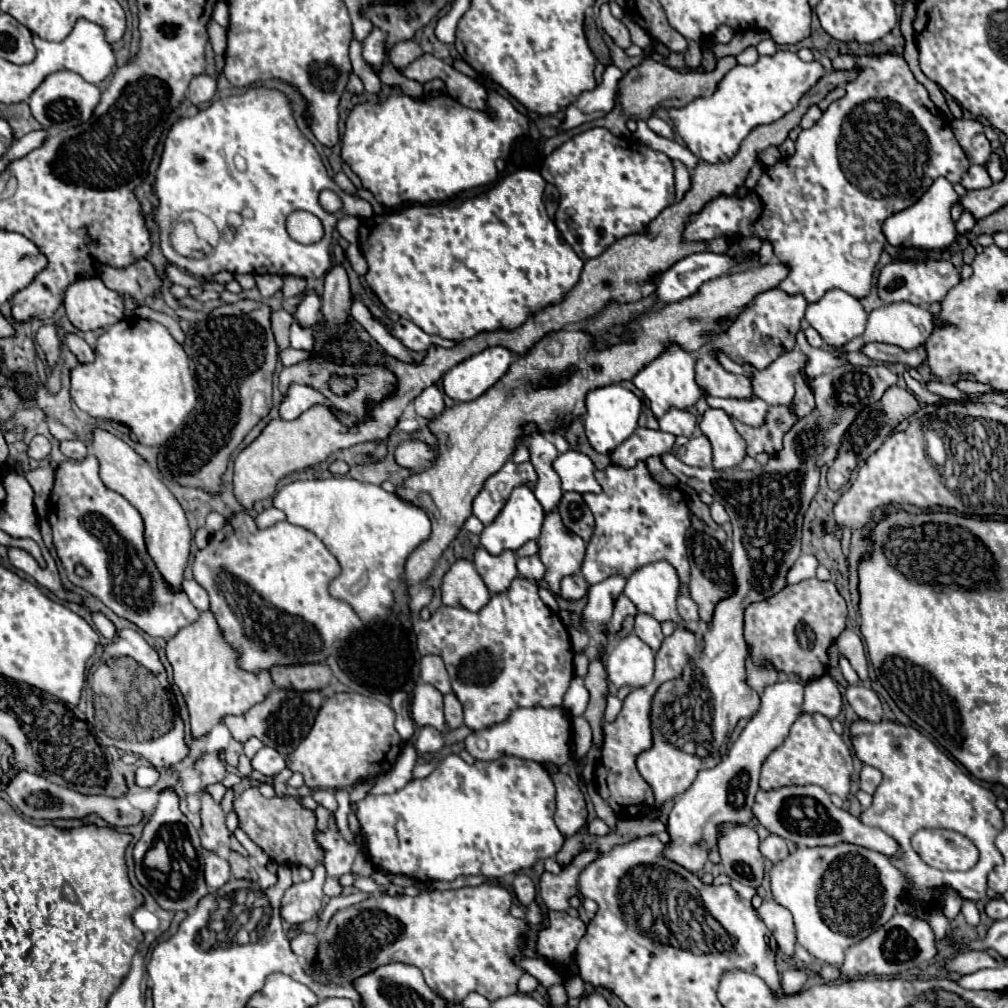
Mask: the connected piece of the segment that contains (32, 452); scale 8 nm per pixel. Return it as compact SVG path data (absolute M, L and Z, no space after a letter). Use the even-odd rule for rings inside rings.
M33 436L31 444L29 444L29 450L27 450L29 458L33 458L33 460L43 460L43 458L49 456L49 452L51 452L49 440L47 440L45 436Z

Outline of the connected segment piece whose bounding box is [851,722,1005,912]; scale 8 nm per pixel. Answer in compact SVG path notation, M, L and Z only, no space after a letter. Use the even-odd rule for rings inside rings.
M889 722L889 746L885 752L879 750L879 746L875 744L873 738L857 738L857 742L851 736L851 742L855 746L855 752L859 756L859 760L863 764L869 764L877 770L881 770L883 780L879 784L879 788L873 794L873 804L869 808L865 808L861 812L861 822L867 826L875 826L881 828L885 834L889 834L901 848L901 858L889 858L893 866L897 866L905 878L909 880L909 890L905 892L903 900L907 900L913 906L919 906L923 910L941 910L939 902L943 898L943 890L945 888L953 888L961 898L965 900L983 900L985 898L985 890L987 890L987 874L1003 862L1003 856L999 854L999 850L995 848L995 838L997 834L1003 830L1003 814L1001 810L995 806L995 794L983 786L979 786L977 782L973 782L951 758L947 758L929 738L925 738L921 732L917 732L911 726L901 726L895 722ZM923 828L945 828L945 830L955 830L959 834L963 834L965 838L969 838L977 850L979 850L979 860L973 868L969 868L967 872L955 872L955 874L941 874L941 870L931 868L927 864L919 864L919 854L911 848L911 836L917 830Z

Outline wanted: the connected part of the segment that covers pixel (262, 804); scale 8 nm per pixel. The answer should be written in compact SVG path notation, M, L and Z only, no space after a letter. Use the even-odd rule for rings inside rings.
M251 786L235 798L233 806L239 816L239 828L245 830L245 834L255 844L259 844L277 864L301 864L313 870L317 862L323 862L323 850L315 840L319 834L315 826L315 814L313 810L303 808L295 796L265 798L257 786Z

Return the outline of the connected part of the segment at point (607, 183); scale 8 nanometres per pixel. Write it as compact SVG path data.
M591 128L555 148L545 158L541 176L561 194L555 226L581 260L595 258L617 238L647 234L647 224L675 202L671 158L635 140L617 138L605 128Z

